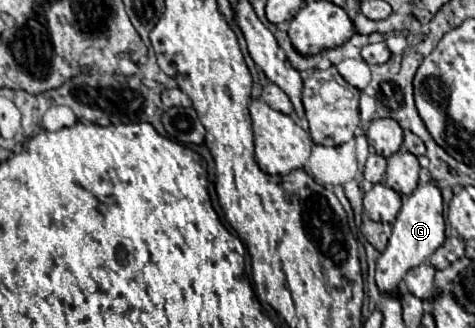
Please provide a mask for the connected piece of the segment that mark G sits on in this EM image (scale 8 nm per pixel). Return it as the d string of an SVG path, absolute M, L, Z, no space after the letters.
M429 180L427 184L419 184L411 196L403 198L403 206L393 224L393 234L389 238L389 244L377 260L377 270L375 270L377 288L383 294L399 298L399 284L405 278L407 270L413 266L425 264L429 256L443 244L443 240L445 240L443 200L441 200L439 188Z

